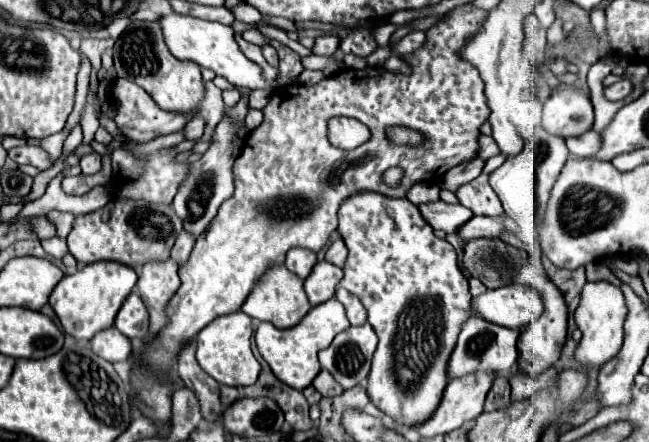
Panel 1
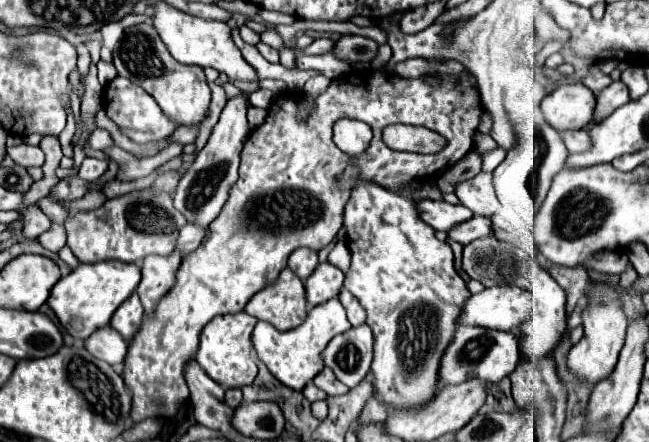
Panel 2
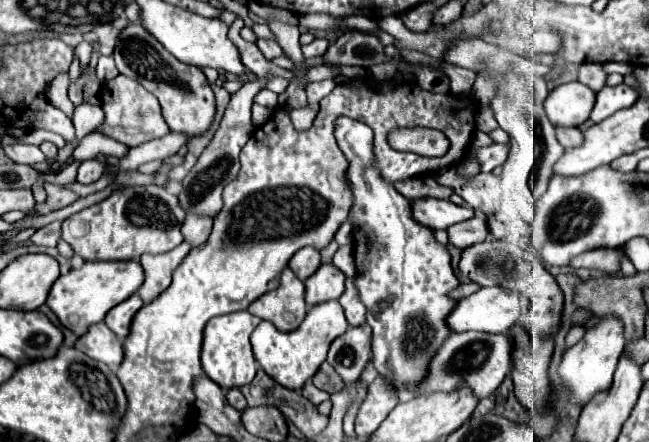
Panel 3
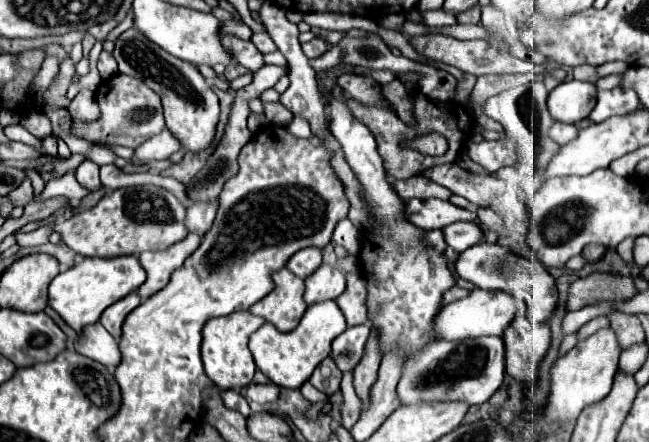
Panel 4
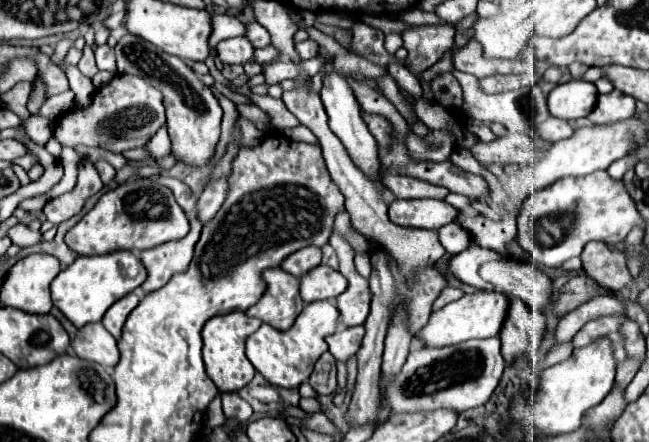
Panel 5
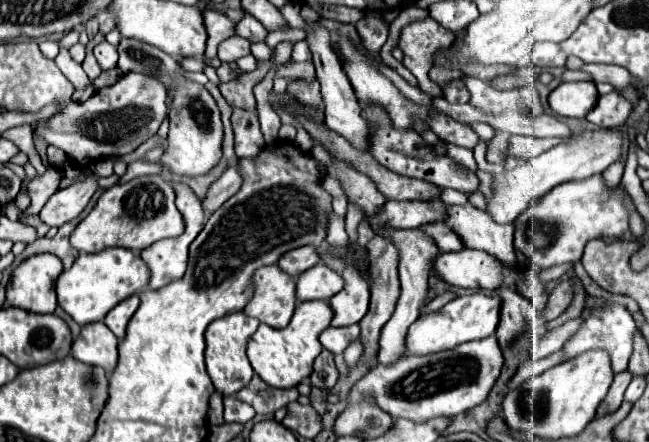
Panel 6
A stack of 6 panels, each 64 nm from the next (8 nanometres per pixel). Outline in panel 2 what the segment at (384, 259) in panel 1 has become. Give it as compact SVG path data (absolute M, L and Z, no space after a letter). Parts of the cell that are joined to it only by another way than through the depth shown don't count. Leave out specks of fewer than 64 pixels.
M356 178L350 202L344 208L344 226L348 228L348 246L352 252L352 266L344 286L364 306L368 314L366 324L374 332L374 390L378 398L392 408L420 406L438 390L438 362L454 336L456 320L470 294L464 280L454 270L452 248L448 242L440 242L434 236L434 228L418 218L412 198L370 180Z

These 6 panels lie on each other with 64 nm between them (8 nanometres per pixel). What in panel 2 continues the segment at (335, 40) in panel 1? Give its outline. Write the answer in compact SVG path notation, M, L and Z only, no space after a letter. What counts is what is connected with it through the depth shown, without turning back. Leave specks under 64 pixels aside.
M318 38L318 40L314 40L308 48L304 48L304 54L326 54L326 52L332 50L332 46L334 46L332 40L328 40L328 38Z

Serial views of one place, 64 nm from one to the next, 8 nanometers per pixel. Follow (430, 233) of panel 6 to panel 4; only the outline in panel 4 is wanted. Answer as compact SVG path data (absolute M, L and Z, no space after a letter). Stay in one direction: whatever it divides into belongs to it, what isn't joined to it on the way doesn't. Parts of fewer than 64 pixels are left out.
M456 222L456 224L450 224L448 228L442 228L442 232L444 232L446 244L456 252L464 252L466 248L482 242L484 238L476 222Z

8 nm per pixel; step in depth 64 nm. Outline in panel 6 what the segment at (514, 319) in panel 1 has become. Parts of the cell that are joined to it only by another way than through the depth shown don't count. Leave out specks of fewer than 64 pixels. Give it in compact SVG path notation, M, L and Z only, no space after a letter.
M482 292L468 294L462 298L454 298L448 304L444 304L438 312L424 314L420 316L406 332L406 352L404 356L424 356L424 354L434 354L442 352L454 346L460 346L470 340L480 340L490 334L494 334L498 326L498 316L500 316L500 298L496 294L486 296Z

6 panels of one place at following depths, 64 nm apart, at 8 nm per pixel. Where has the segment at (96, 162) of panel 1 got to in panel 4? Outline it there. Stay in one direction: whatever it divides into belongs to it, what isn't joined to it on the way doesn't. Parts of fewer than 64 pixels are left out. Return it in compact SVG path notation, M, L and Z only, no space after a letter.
M84 160L78 168L76 168L76 180L80 182L82 188L86 188L88 192L96 192L102 182L100 182L100 176L98 176L98 166L90 160Z

